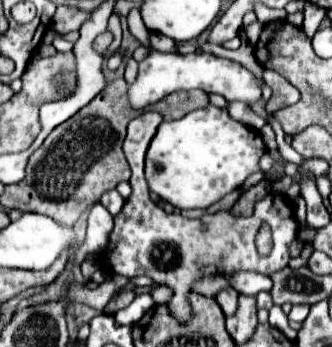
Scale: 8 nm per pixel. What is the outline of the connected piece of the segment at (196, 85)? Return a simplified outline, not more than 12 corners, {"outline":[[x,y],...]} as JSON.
{"outline":[[153,51],[129,85],[143,109],[173,91],[219,93],[247,105],[261,81],[209,53]]}

